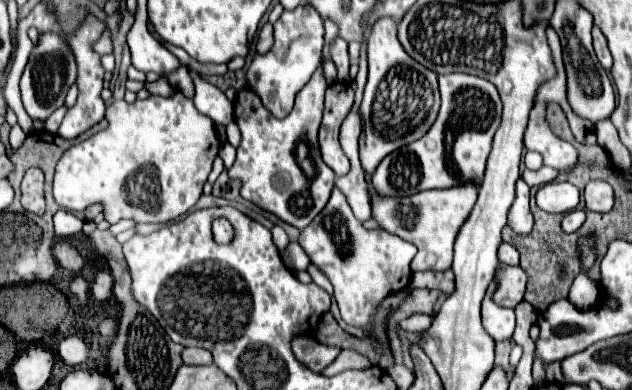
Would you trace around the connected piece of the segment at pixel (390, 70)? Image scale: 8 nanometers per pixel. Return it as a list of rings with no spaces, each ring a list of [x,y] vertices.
[[[381,18],[375,22],[367,42],[369,80],[359,106],[363,132],[359,136],[359,158],[367,172],[375,172],[377,164],[393,150],[403,148],[421,138],[437,118],[439,88],[437,74],[403,50],[397,38],[397,22]]]

